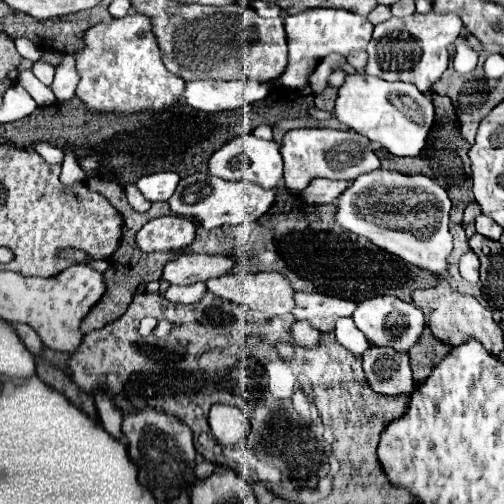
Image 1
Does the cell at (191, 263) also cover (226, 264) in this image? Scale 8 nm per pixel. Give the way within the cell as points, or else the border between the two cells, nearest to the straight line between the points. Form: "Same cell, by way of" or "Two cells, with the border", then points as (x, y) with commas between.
Same cell, by way of (209, 268)

